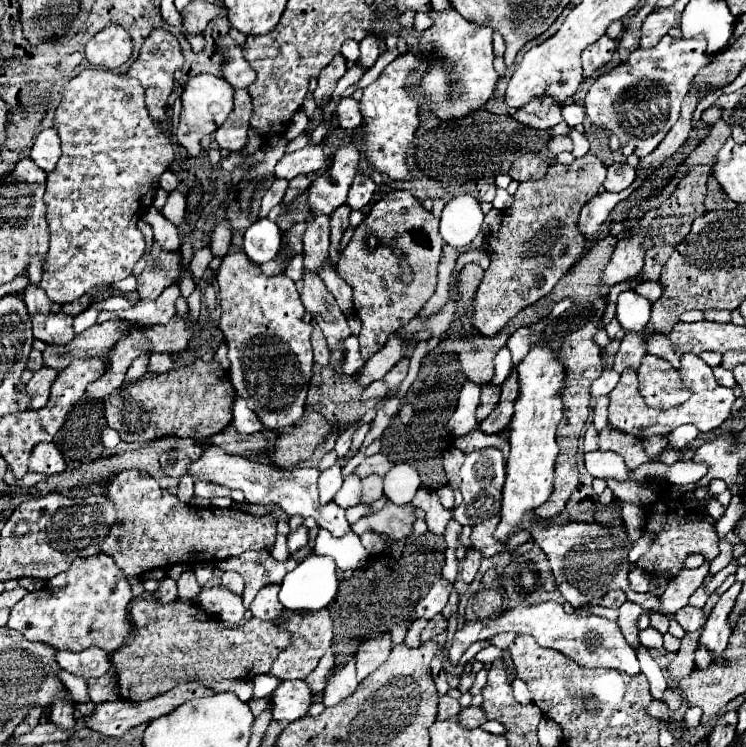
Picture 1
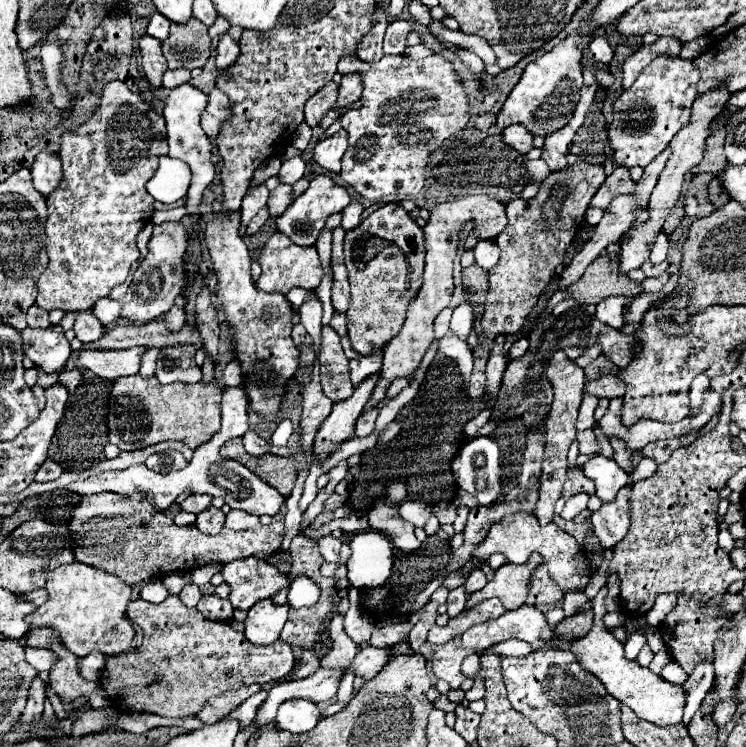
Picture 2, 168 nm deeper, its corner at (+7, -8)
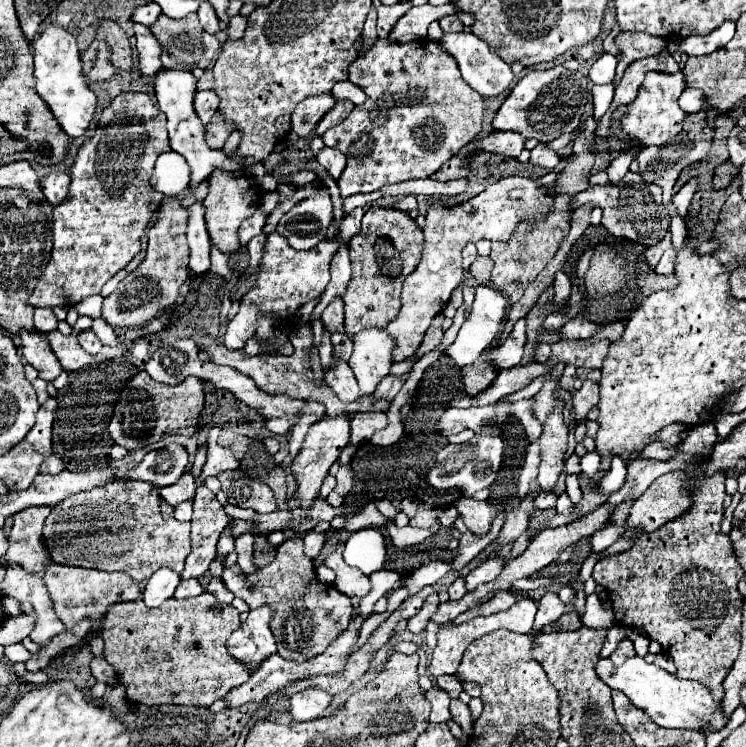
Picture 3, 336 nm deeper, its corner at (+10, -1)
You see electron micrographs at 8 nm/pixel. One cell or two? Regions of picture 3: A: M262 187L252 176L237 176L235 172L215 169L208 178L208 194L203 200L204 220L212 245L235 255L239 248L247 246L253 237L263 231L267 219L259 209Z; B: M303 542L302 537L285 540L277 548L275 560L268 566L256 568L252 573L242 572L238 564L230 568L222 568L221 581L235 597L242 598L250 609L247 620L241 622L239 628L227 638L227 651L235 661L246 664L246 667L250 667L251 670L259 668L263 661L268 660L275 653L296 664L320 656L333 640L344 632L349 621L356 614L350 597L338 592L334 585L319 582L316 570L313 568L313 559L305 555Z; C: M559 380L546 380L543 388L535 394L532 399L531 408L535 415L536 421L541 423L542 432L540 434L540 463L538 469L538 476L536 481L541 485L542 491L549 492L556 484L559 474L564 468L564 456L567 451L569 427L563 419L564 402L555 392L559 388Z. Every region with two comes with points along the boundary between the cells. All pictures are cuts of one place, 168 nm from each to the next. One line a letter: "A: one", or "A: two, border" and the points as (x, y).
A: two, border (258, 209), (238, 227), (237, 238), (241, 246)
B: two, border (250, 610), (264, 605), (272, 611), (269, 629), (275, 640), (277, 652)
C: two, border (559, 398), (550, 412), (543, 425)

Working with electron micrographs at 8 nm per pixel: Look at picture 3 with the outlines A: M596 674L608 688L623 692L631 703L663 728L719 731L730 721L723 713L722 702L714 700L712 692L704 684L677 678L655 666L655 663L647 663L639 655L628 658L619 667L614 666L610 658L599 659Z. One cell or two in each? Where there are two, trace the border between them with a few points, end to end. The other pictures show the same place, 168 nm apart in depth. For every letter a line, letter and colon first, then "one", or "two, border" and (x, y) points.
A: one

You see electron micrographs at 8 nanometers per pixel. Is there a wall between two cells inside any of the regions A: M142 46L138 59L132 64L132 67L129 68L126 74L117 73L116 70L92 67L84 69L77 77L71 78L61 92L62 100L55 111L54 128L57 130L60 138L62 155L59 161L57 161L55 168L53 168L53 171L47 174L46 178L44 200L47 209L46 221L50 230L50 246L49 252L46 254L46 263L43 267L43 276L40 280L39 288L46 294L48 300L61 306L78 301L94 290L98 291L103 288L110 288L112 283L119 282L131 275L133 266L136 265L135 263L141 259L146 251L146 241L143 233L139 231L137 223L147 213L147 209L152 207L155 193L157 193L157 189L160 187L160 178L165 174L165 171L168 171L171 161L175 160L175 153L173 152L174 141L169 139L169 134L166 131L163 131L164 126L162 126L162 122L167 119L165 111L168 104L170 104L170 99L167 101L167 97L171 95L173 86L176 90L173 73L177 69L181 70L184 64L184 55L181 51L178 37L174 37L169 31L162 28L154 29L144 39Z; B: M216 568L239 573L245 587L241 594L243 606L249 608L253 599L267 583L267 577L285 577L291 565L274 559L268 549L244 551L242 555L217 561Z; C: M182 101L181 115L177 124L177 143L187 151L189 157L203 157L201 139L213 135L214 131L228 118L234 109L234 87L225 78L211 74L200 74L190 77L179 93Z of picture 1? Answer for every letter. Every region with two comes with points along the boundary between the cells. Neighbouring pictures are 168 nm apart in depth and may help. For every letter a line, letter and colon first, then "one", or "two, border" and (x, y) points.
A: two, border (125, 74), (134, 77), (140, 83), (145, 93), (146, 109), (154, 119), (161, 122)
B: one
C: one

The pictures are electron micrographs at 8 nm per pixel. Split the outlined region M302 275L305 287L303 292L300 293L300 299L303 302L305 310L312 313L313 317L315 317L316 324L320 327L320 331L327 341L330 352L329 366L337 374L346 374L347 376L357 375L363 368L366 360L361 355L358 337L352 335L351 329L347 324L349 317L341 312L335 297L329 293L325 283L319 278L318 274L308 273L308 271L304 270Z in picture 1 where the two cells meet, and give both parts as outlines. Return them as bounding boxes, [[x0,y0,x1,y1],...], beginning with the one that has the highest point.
[[300,270,352,374],[340,334,366,375]]

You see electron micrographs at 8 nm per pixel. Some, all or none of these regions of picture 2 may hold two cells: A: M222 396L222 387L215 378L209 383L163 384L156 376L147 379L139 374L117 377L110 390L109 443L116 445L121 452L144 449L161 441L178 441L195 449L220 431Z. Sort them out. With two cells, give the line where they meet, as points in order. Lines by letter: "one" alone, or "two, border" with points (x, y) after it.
A: one

